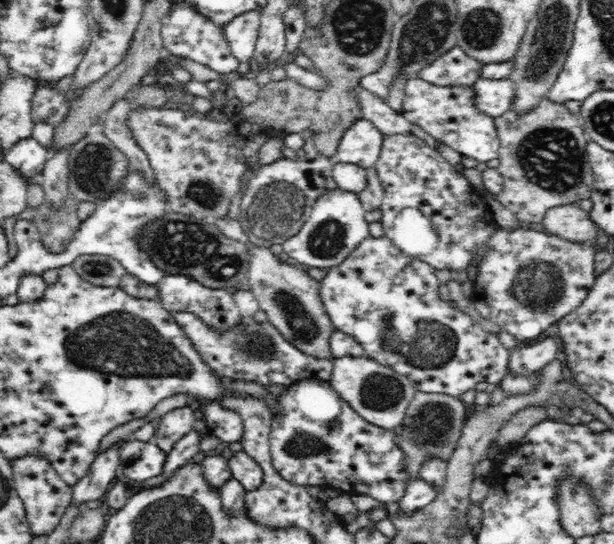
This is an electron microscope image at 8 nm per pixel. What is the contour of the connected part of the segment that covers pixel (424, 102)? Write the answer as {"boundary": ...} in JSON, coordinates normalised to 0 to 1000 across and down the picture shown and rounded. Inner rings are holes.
{"boundary":[[[689,143],[664,145],[653,210],[666,226],[682,230],[712,261],[725,263],[752,287],[787,300],[811,289],[814,259],[806,217],[777,199],[769,160],[712,158]]]}

